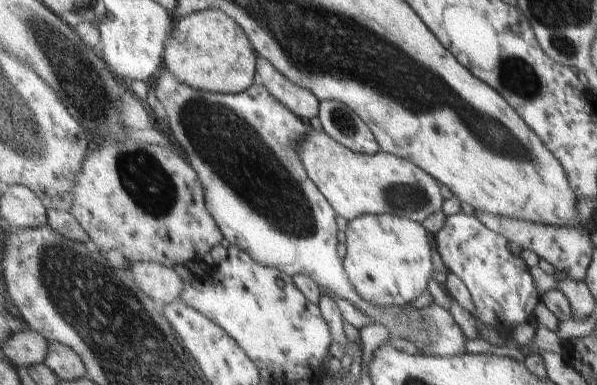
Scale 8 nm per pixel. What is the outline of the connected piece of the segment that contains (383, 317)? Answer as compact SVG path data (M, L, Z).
M162 69L158 75L155 91L158 101L163 105L167 113L173 135L184 151L186 151L188 163L196 170L196 173L198 173L201 179L208 211L212 214L216 223L219 224L219 228L223 231L223 236L225 237L227 245L238 246L240 249L247 251L258 263L264 264L265 266L280 268L280 271L285 271L292 277L300 274L312 276L312 279L315 279L316 283L319 283L325 293L329 293L332 296L337 295L338 298L346 299L354 305L360 313L367 315L371 323L374 322L386 325L390 336L404 337L412 341L424 354L451 358L469 353L474 349L474 345L466 341L467 335L460 327L460 324L455 320L455 317L450 311L444 309L444 307L440 307L440 305L432 303L432 305L426 306L420 310L410 307L410 305L404 307L396 306L392 309L375 306L373 303L362 299L362 296L356 291L356 288L347 278L343 262L344 259L340 259L340 255L338 255L338 221L336 221L336 214L342 216L349 222L364 214L401 215L416 220L417 222L424 221L424 219L430 217L432 213L442 211L444 195L442 195L442 189L440 189L440 182L436 178L433 178L427 171L424 171L421 167L412 163L411 160L400 157L399 155L391 154L384 150L380 150L378 153L373 154L352 151L349 147L346 147L344 144L336 141L332 136L329 136L324 129L322 132L311 130L307 121L303 120L299 115L296 115L295 112L286 104L282 103L275 95L272 95L272 92L267 87L256 83L239 94L204 92L183 84L177 76L168 69Z

